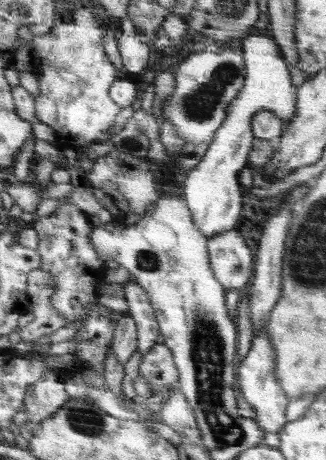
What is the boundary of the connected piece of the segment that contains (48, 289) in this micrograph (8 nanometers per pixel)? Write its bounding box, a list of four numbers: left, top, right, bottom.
[16,269,69,342]

